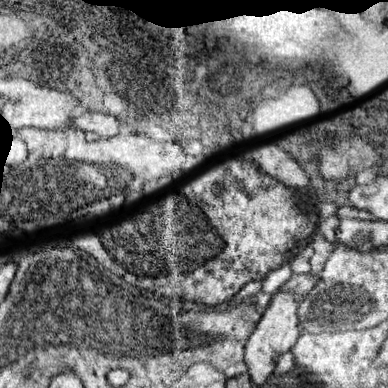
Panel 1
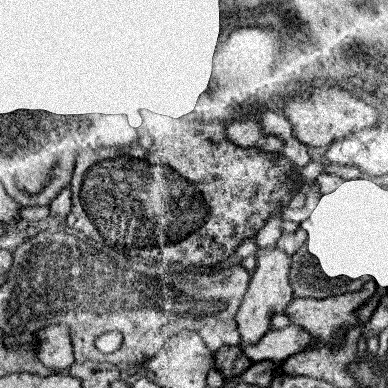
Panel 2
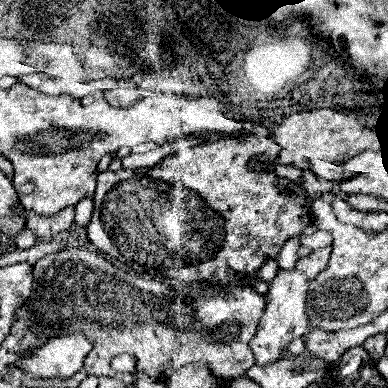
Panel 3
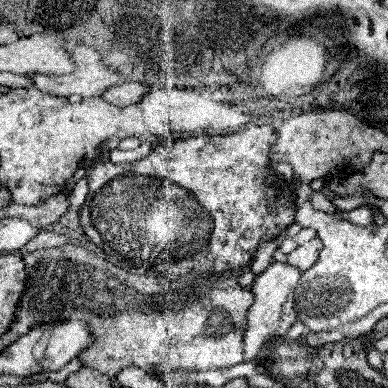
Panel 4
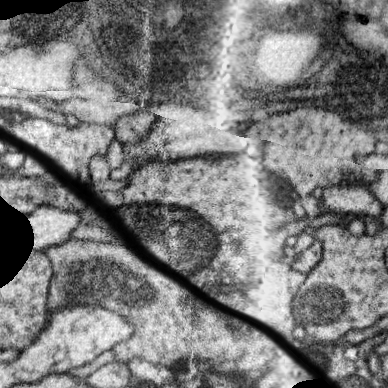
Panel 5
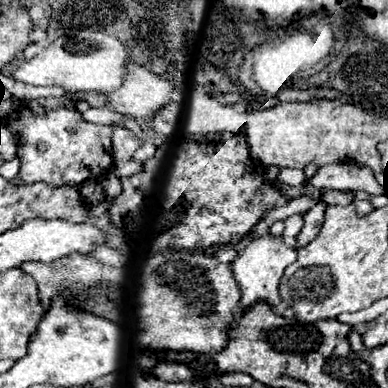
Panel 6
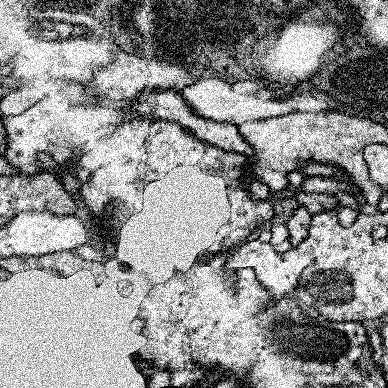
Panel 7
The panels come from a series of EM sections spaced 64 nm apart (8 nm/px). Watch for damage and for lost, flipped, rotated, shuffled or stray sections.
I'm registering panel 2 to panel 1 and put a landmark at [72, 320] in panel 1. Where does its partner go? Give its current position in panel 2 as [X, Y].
[63, 295]

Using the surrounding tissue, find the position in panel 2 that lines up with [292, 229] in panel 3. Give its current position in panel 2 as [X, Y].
[273, 201]

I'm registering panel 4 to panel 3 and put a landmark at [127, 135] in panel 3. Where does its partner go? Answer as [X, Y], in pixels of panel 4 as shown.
[115, 132]

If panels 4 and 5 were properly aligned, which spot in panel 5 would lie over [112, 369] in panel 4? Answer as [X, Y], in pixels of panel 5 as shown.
[138, 365]

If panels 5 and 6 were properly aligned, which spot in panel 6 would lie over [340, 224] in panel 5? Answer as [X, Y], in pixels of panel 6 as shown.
[339, 201]

